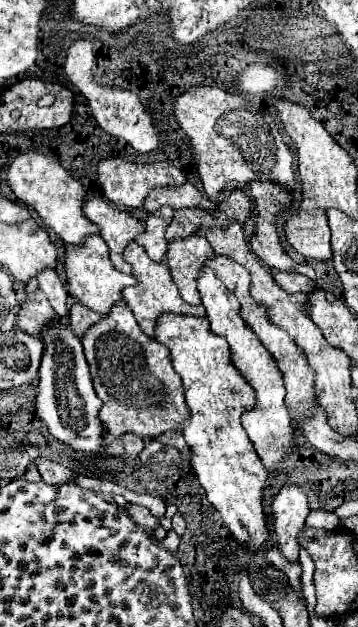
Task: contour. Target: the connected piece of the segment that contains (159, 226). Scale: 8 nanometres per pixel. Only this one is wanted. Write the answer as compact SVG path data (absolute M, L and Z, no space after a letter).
M168 206L158 208L148 216L144 224L144 232L134 238L134 242L138 242L154 262L164 262L164 254L168 246L168 240L164 238L164 228L168 220L172 220L172 208Z

